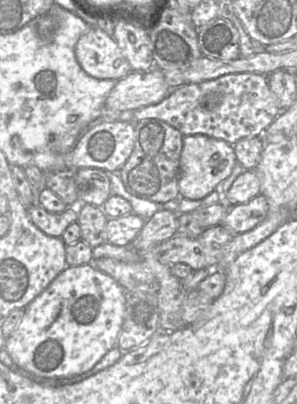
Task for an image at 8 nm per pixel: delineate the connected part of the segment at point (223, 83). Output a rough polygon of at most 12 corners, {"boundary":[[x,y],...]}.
{"boundary":[[233,73],[171,89],[114,115],[159,119],[233,145],[281,112],[267,75]]}

